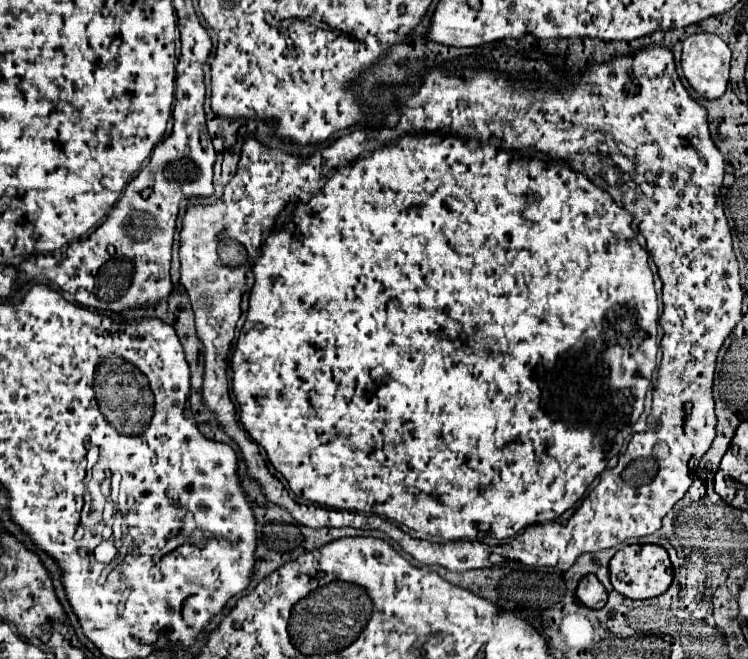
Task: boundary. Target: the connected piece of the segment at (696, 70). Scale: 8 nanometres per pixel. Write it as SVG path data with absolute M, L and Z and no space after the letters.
M697 33L683 41L681 67L685 79L705 99L719 99L729 83L731 51L727 43L709 33Z

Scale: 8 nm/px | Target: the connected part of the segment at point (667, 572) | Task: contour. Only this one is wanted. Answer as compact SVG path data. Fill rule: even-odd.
M625 545L613 555L609 563L609 575L615 591L623 597L651 599L663 595L669 589L673 581L673 565L669 561L667 551L659 545Z

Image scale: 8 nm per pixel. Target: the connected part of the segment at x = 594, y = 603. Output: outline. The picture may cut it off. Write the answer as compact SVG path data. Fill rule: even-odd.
M585 575L581 581L579 581L579 587L577 587L577 597L583 605L587 605L589 609L601 609L605 603L607 603L607 591L605 587L601 585L601 581L595 577L595 575Z

